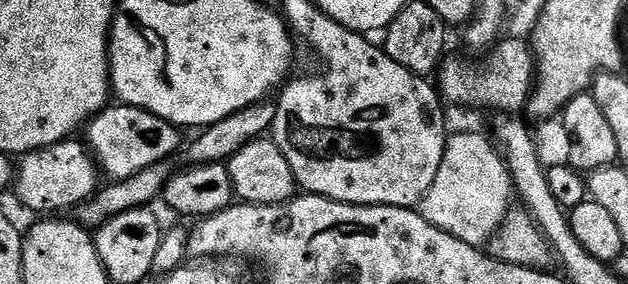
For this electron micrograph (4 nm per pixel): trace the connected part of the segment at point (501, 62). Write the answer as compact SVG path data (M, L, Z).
M501 38L481 59L484 59L481 63L449 57L443 60L438 71L438 87L443 98L449 104L469 103L472 107L497 107L497 112L500 113L523 112L527 108L528 100L532 98L538 74L531 42L527 38Z

